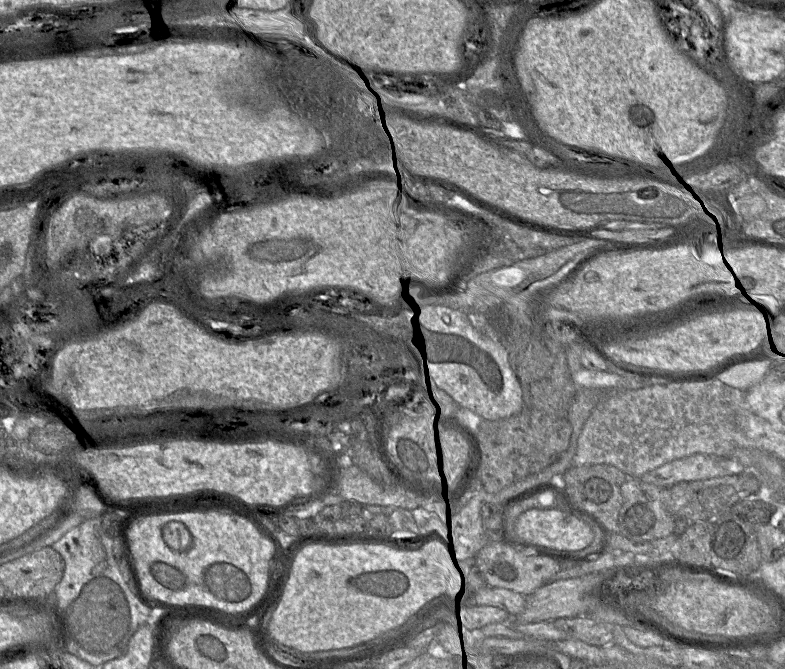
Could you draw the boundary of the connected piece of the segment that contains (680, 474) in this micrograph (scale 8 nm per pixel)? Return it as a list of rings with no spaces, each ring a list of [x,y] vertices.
[[[695,454],[665,463],[643,474],[639,479],[663,489],[668,489],[683,481],[713,479],[732,476],[741,472],[745,471],[736,460]]]

